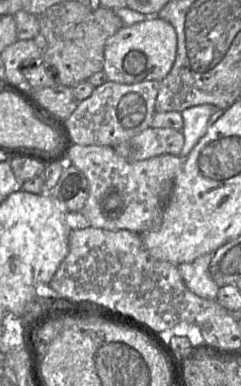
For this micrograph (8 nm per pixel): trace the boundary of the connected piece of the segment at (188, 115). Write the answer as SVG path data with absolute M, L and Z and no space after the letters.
M210 104L193 106L181 112L184 125L182 133L184 135L184 147L181 158L185 158L204 136L209 127L209 119L219 108Z

